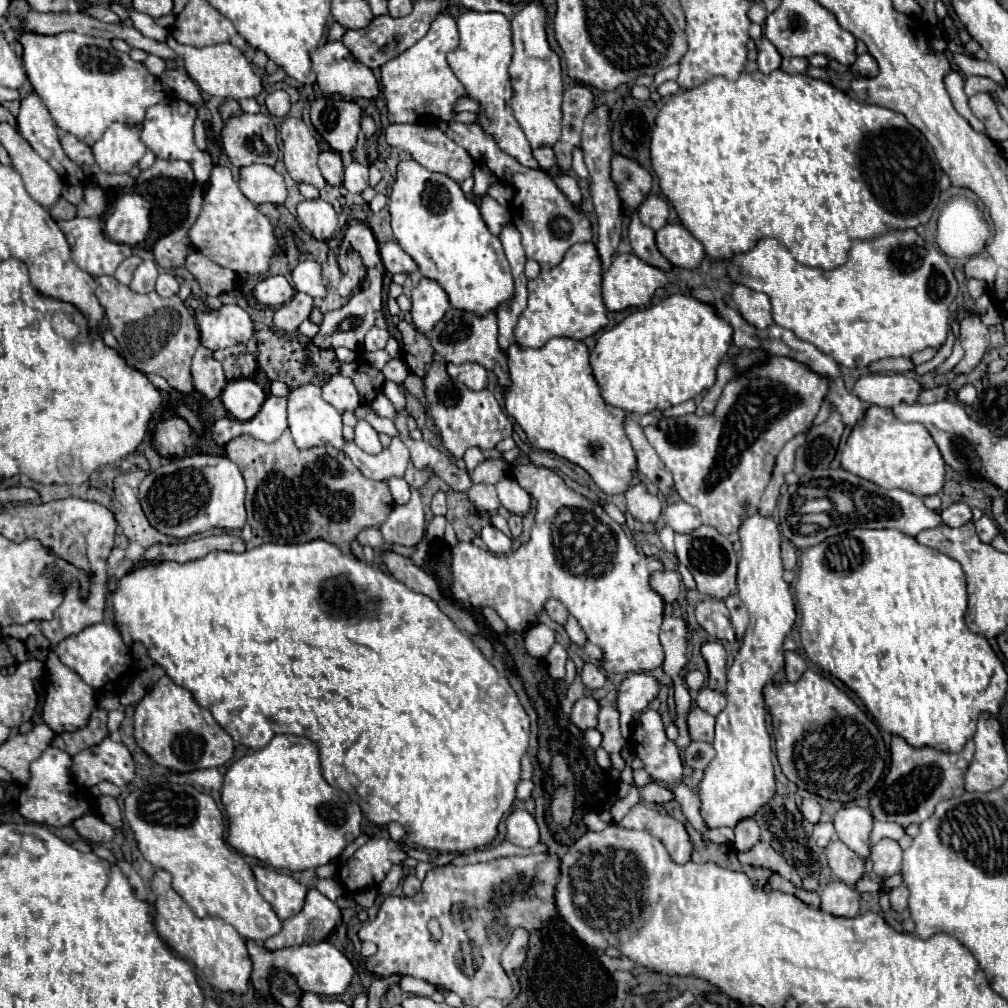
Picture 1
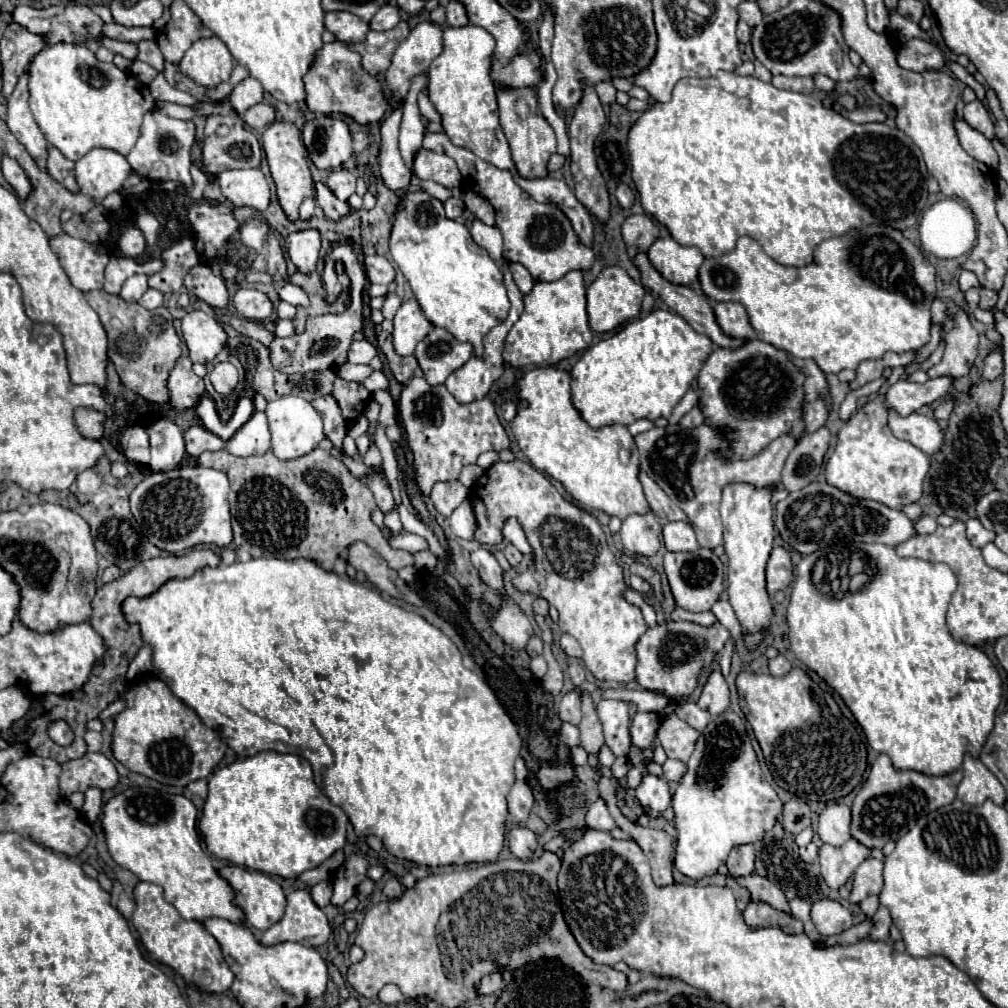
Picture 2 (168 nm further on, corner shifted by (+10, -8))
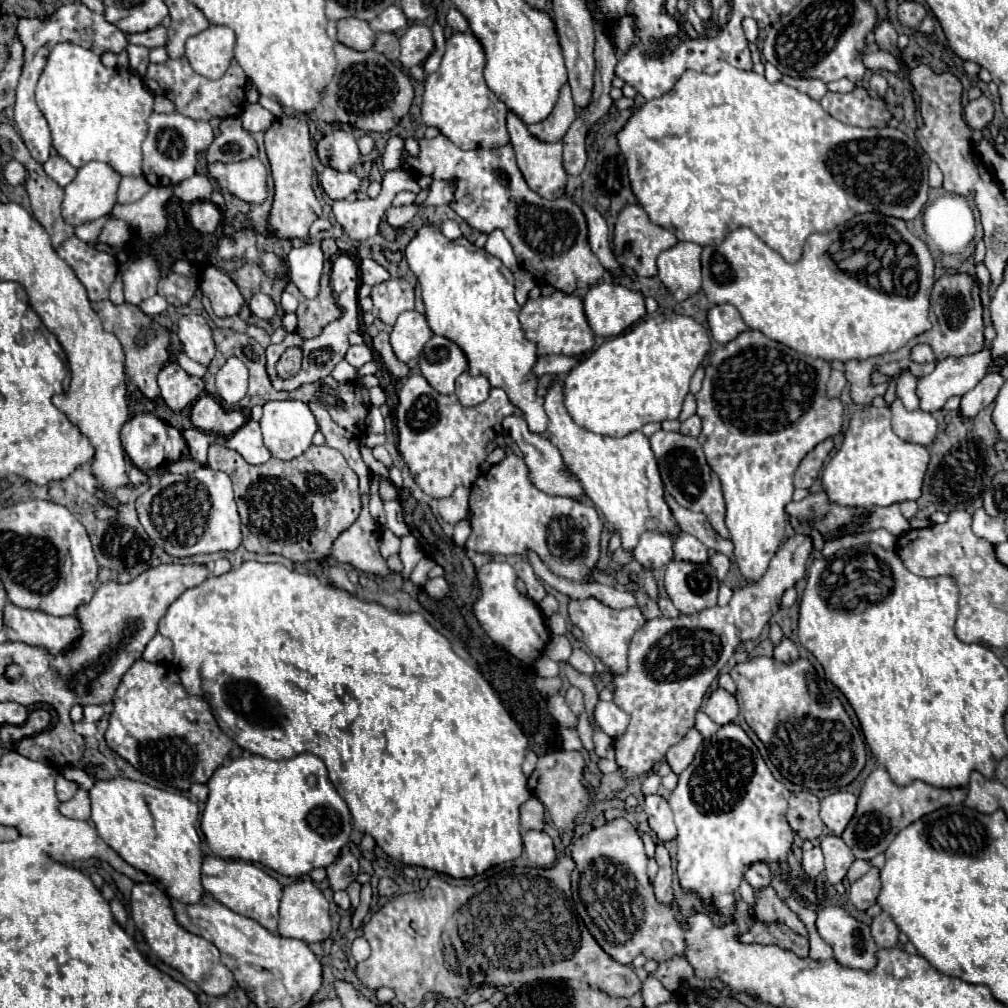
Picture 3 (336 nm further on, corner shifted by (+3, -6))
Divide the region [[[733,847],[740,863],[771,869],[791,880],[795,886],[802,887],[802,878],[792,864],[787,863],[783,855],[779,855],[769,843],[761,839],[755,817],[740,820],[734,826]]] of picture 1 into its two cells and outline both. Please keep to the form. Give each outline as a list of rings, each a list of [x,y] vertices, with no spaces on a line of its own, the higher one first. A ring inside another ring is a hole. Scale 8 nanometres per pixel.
[[[755,817],[740,820],[734,826],[735,851],[747,851],[761,840],[759,825]]]
[[[764,840],[755,843],[754,847],[749,848],[747,851],[736,851],[736,855],[744,865],[751,865],[756,867],[763,867],[771,869],[774,873],[791,880],[797,887],[802,887],[802,878],[792,864],[783,859],[783,855],[779,855],[769,843]]]

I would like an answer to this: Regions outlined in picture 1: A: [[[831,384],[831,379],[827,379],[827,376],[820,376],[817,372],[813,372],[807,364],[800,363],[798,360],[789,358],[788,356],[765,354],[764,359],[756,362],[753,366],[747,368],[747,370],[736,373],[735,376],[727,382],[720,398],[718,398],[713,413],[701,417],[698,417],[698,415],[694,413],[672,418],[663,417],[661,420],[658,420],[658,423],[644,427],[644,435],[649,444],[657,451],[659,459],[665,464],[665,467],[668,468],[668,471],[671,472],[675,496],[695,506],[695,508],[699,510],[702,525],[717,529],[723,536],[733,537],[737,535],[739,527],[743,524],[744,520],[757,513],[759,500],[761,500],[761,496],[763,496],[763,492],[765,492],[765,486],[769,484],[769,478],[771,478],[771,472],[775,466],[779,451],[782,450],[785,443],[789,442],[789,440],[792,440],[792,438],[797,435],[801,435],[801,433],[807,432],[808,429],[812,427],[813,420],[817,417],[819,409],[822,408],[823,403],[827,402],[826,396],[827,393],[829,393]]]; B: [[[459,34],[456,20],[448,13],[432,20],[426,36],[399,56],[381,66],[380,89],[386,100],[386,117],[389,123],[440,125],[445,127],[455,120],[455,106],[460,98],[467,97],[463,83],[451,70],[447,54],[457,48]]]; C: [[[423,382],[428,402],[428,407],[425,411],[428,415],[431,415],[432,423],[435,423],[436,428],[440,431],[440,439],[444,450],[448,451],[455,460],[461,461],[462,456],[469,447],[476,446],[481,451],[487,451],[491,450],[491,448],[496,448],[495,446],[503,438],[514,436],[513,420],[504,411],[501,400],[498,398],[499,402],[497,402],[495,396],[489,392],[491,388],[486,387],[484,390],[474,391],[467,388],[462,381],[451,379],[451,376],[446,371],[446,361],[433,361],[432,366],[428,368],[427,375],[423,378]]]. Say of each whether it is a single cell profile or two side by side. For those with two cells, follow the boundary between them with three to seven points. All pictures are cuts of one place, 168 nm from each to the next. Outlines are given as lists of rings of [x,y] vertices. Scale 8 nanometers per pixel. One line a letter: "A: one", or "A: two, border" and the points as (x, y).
A: one
B: one
C: one

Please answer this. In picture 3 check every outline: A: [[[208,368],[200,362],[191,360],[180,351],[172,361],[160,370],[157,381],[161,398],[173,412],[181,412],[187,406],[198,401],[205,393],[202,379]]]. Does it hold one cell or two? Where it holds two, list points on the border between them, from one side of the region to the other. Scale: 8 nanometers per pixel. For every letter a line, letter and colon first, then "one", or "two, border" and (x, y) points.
A: two, border (174, 358), (187, 373), (201, 378)

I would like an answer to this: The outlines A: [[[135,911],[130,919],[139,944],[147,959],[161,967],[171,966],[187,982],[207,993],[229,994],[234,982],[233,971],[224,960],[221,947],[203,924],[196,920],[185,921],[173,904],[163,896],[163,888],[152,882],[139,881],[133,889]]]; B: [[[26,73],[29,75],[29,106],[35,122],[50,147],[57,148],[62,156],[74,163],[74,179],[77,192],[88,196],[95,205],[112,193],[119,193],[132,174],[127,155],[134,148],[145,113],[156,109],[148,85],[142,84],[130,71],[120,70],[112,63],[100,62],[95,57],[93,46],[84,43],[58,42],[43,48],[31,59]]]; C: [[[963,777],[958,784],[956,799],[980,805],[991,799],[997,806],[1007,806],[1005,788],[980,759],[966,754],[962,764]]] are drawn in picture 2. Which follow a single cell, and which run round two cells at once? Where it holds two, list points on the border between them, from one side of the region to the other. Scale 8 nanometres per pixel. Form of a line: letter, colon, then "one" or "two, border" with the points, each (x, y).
A: one
B: two, border (125, 157), (114, 149), (94, 147), (73, 162)
C: one

